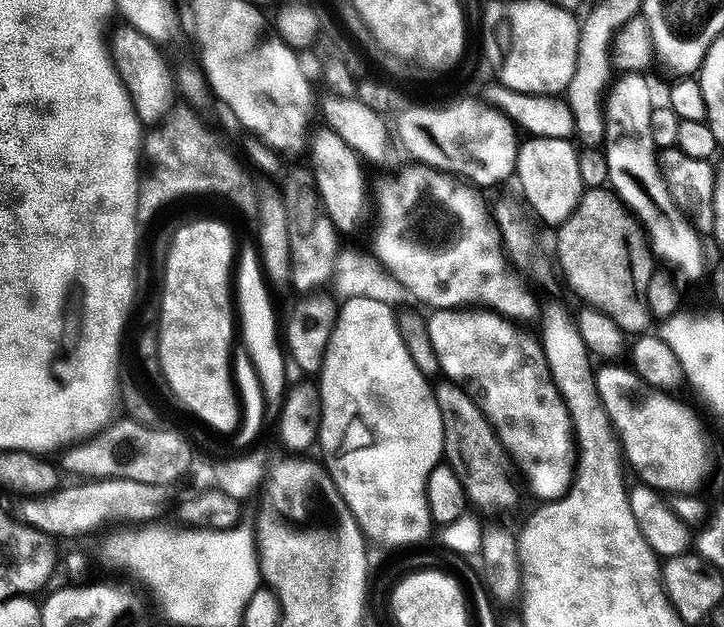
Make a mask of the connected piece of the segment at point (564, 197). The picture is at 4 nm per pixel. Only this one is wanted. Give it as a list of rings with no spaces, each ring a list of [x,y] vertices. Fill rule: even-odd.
[[[533,136],[525,141],[525,144],[523,141],[519,145],[516,154],[515,179],[520,179],[520,188],[524,191],[529,206],[546,223],[553,226],[565,224],[580,204],[580,197],[586,188],[582,174],[579,173],[577,145],[571,139],[559,140],[541,136]]]

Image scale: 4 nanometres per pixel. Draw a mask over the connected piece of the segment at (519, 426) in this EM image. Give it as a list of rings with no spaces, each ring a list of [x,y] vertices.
[[[441,308],[439,310],[433,311],[431,313],[433,316],[429,315],[427,317],[428,333],[430,334],[430,342],[432,343],[432,345],[434,346],[434,350],[438,354],[438,362],[440,363],[441,373],[443,373],[443,375],[445,377],[447,377],[447,379],[449,381],[451,381],[451,383],[460,385],[460,387],[463,388],[464,391],[467,392],[469,396],[471,396],[475,399],[476,405],[478,407],[480,407],[481,410],[484,412],[484,417],[486,417],[487,420],[489,422],[491,422],[492,429],[493,429],[493,431],[496,432],[496,435],[499,437],[501,443],[503,444],[505,453],[507,453],[507,455],[509,457],[511,457],[511,459],[513,461],[515,461],[515,463],[516,463],[516,460],[518,463],[520,463],[521,470],[524,471],[526,475],[528,475],[529,486],[532,487],[533,490],[536,491],[537,494],[541,496],[539,499],[544,502],[547,502],[550,500],[559,500],[560,497],[565,496],[568,493],[568,489],[571,488],[571,486],[572,486],[572,478],[574,475],[574,433],[572,431],[572,419],[570,419],[570,417],[568,417],[568,411],[566,410],[566,406],[564,405],[564,399],[562,399],[560,397],[560,392],[557,390],[556,384],[554,383],[554,381],[552,380],[552,376],[548,372],[548,365],[546,363],[546,357],[545,357],[543,351],[541,350],[541,347],[537,344],[537,341],[535,339],[534,339],[534,341],[532,341],[532,340],[524,337],[523,334],[520,333],[518,329],[516,329],[519,327],[517,327],[517,325],[515,323],[512,323],[510,320],[506,319],[505,317],[503,317],[499,314],[495,314],[494,312],[492,312],[490,310],[474,310],[474,311],[478,311],[478,312],[464,312],[464,311],[468,311],[468,310],[461,310],[460,308]]]

